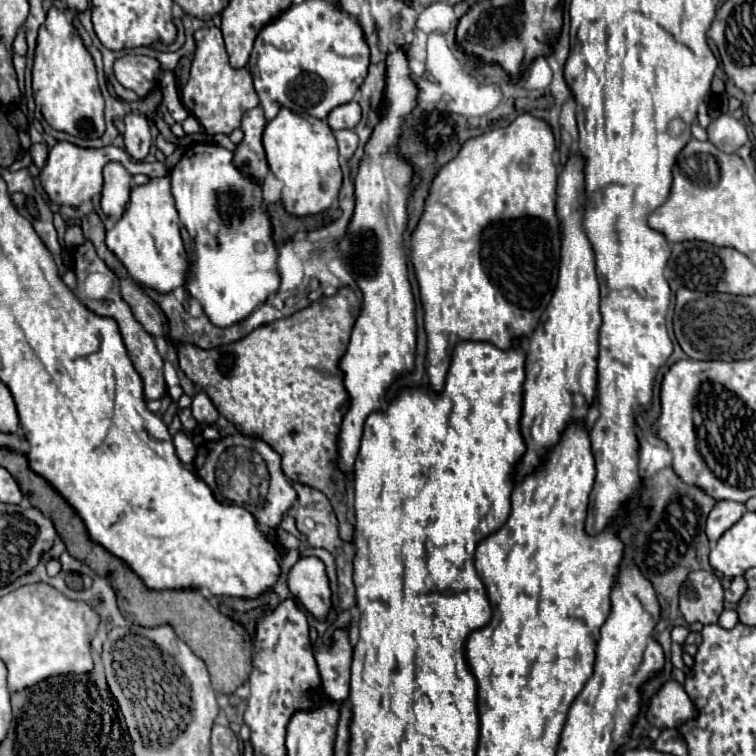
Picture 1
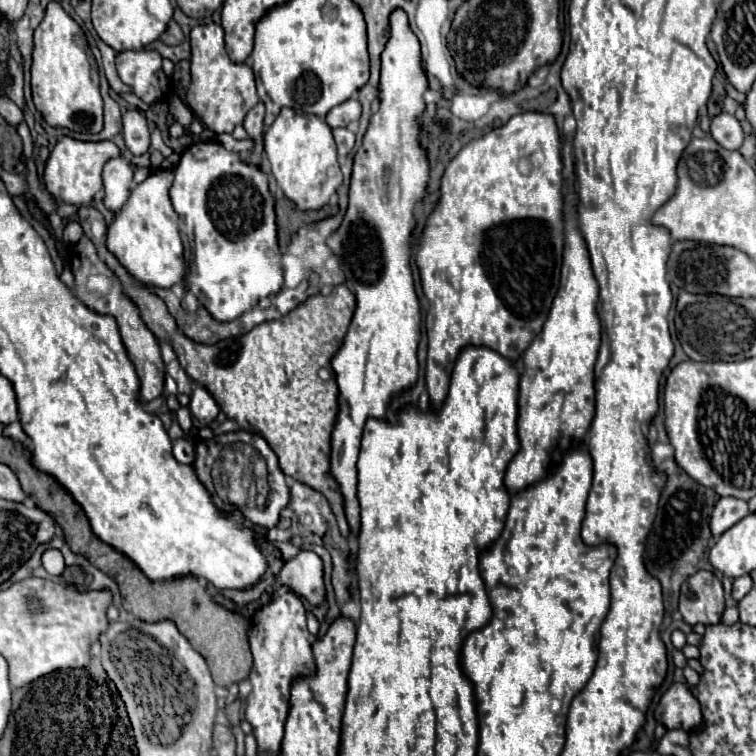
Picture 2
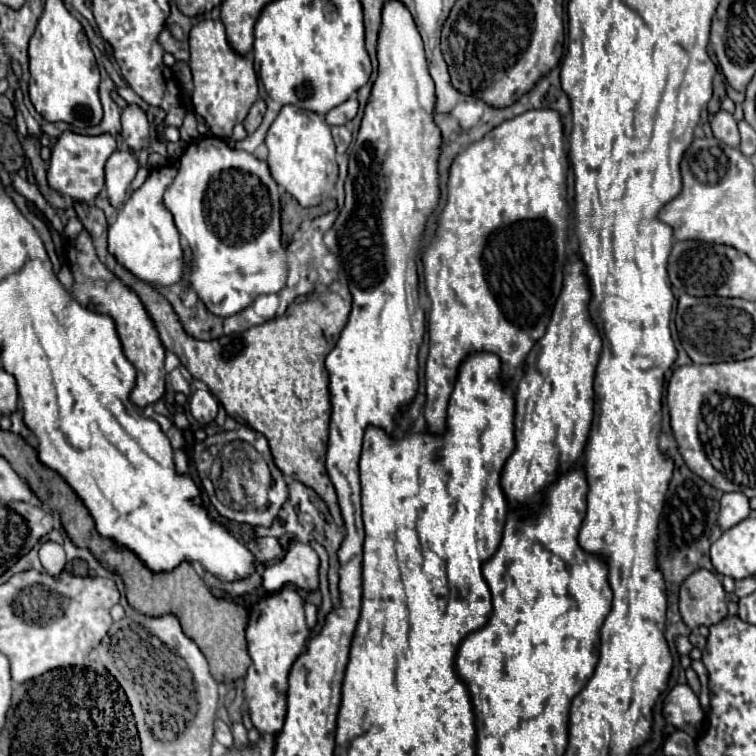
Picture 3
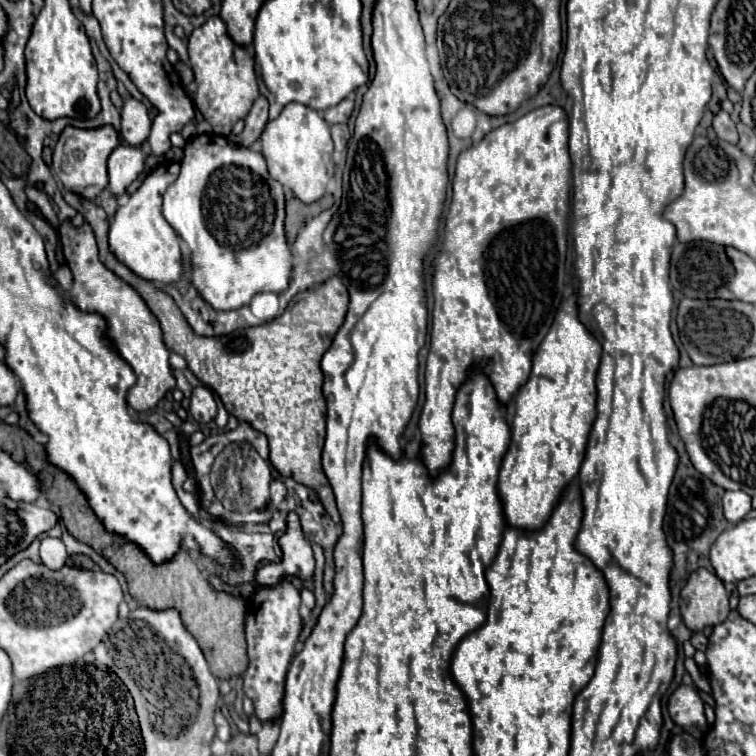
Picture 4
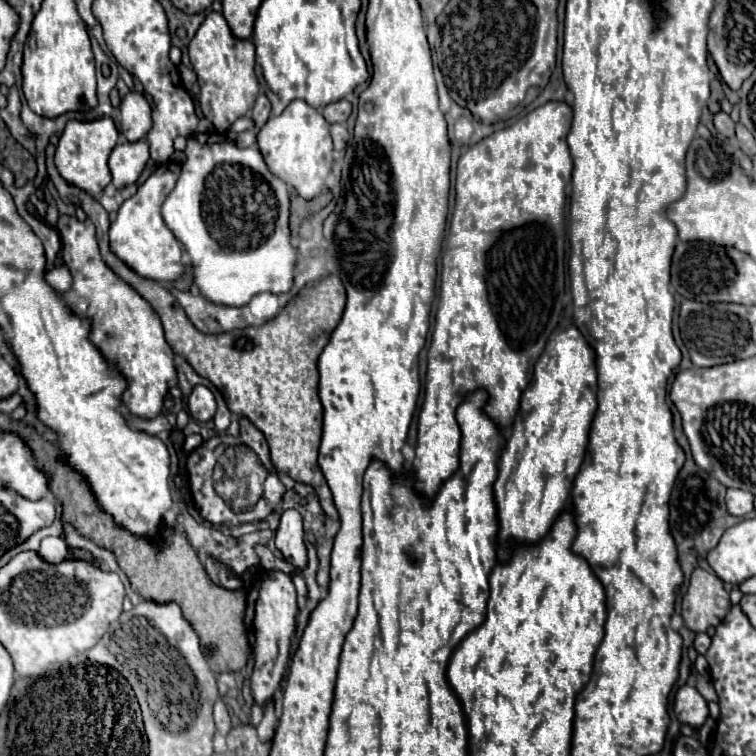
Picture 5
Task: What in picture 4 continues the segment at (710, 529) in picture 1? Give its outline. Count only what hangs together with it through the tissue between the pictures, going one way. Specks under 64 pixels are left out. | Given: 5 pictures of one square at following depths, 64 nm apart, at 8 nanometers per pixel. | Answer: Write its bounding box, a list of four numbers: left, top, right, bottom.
[724,490,752,524]

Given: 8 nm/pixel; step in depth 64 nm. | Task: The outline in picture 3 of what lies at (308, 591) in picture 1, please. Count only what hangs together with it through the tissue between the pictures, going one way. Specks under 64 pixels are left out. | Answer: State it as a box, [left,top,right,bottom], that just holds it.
[262,540,318,592]

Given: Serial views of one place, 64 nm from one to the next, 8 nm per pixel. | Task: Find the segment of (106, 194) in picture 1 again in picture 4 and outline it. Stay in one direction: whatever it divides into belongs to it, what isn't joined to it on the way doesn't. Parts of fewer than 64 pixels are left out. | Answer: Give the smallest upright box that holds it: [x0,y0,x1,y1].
[108,144,146,196]

